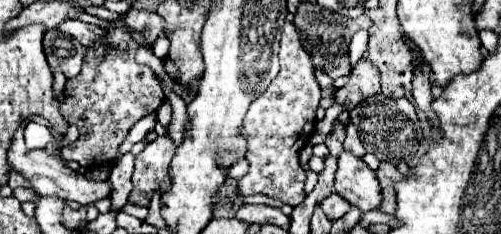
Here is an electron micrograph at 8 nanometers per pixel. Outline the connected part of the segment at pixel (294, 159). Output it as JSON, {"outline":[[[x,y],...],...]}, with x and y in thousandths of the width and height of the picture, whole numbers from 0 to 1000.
{"outline":[[[583,103],[567,111],[555,248],[555,333],[547,333],[539,376],[503,436],[487,504],[487,538],[479,556],[495,598],[491,684],[499,701],[499,735],[479,761],[475,803],[483,838],[527,829],[555,846],[579,880],[591,880],[611,846],[611,735],[595,692],[595,650],[619,598],[619,573],[627,556],[631,462],[639,436],[639,368],[627,333],[623,239],[603,205],[599,154],[591,145]]]}

